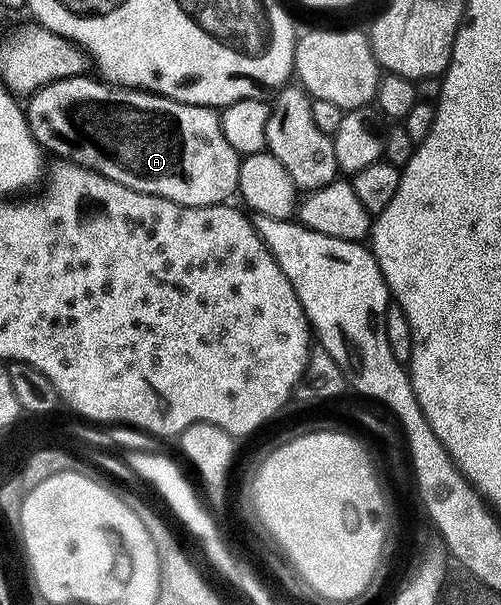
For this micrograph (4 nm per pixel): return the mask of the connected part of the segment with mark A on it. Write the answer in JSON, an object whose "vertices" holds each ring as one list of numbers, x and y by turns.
{"vertices":[[83,74,57,80,29,97,24,108,26,120,30,123,34,141,47,153,55,152,58,155,55,157,79,164,112,182,120,182,120,186,163,196,180,206,224,204,231,199,230,195,233,197,237,193,240,157,232,146,228,146,215,109,199,104,181,104,152,92,111,86,91,76]]}

